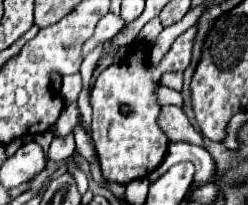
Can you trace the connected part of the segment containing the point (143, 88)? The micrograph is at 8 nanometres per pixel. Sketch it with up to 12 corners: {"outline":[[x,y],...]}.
{"outline":[[196,29],[157,66],[142,47],[90,93],[102,175],[148,177],[168,139],[156,125],[161,75],[184,71]]}

